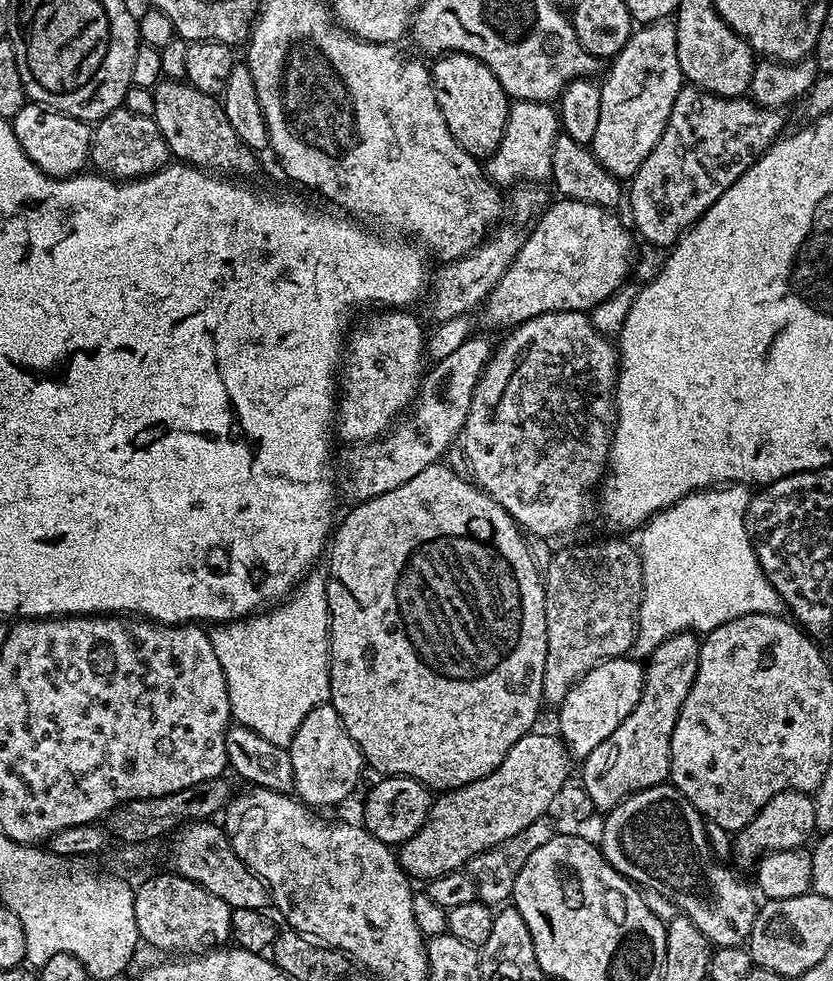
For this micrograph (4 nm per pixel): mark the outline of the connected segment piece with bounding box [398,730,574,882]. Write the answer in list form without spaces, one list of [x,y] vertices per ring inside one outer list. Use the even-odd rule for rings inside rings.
[[[533,730],[527,736],[518,738],[518,742],[510,746],[510,754],[506,754],[504,761],[493,772],[486,774],[486,778],[445,791],[433,799],[432,808],[418,834],[411,836],[405,844],[399,845],[398,859],[401,868],[417,881],[437,880],[447,872],[463,869],[479,852],[485,852],[514,838],[514,834],[526,830],[530,822],[541,819],[547,813],[554,794],[569,780],[572,763],[573,757],[559,735],[547,736],[544,732]]]

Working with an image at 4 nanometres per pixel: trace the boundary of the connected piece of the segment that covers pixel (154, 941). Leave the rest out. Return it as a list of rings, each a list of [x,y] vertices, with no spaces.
[[[174,872],[156,874],[140,886],[138,884],[134,894],[134,916],[135,922],[138,923],[140,939],[145,945],[148,943],[158,950],[168,952],[164,954],[201,955],[223,947],[231,939],[232,909],[229,904],[185,876],[177,876]]]

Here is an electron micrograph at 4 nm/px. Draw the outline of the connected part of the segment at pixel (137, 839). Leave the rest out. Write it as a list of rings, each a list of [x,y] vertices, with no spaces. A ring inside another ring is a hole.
[[[215,776],[213,780],[198,782],[194,786],[186,786],[182,790],[174,790],[174,794],[162,794],[154,798],[130,800],[120,805],[107,817],[106,824],[113,837],[121,836],[125,845],[144,844],[148,840],[156,840],[159,836],[175,833],[185,824],[197,820],[211,821],[219,817],[228,807],[228,801],[234,795],[234,787],[224,776]]]

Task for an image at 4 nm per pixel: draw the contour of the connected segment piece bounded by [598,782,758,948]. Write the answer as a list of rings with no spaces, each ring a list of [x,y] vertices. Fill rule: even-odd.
[[[672,783],[655,784],[646,790],[638,790],[603,819],[604,837],[598,840],[598,844],[614,870],[618,870],[641,889],[656,890],[672,899],[679,911],[688,916],[690,922],[694,922],[716,948],[738,948],[747,941],[758,911],[757,893],[749,881],[748,885],[739,876],[739,871],[731,872],[725,861],[716,858],[704,829],[704,817]]]

